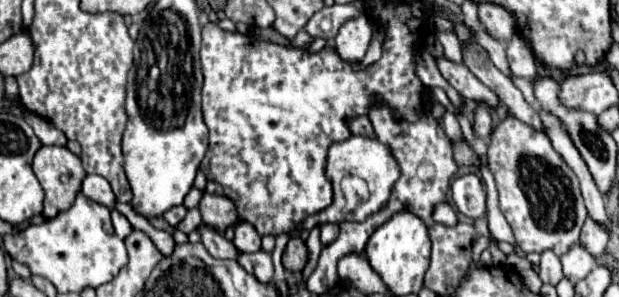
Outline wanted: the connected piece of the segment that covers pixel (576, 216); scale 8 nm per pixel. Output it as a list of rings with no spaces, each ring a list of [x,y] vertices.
[[[508,113],[492,131],[486,167],[496,179],[500,209],[524,253],[542,253],[552,249],[560,257],[578,243],[582,223],[588,217],[578,189],[578,179],[554,151],[544,131],[532,129]]]

